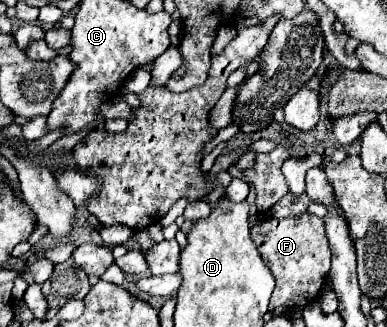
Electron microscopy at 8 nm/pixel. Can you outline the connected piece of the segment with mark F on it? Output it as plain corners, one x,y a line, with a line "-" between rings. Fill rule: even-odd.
310,212
288,216
286,220
266,218
252,226
252,240
256,242
262,260
266,260
266,266
276,278
276,288
270,298
270,310
276,310
278,306
304,308
306,304
316,300
330,270
330,248
322,218

